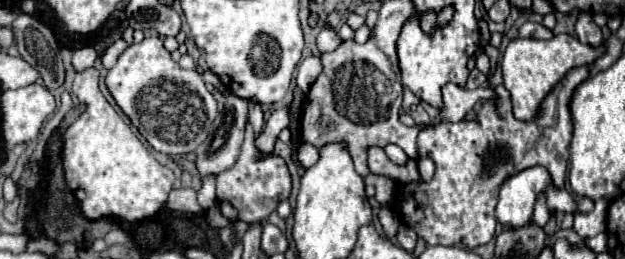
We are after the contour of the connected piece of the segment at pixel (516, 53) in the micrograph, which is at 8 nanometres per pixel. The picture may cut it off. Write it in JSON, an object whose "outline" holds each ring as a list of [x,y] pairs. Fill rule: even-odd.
{"outline":[[[554,35],[550,41],[520,39],[520,37],[512,39],[502,57],[502,75],[504,75],[504,85],[512,95],[516,119],[522,119],[522,121],[534,119],[534,115],[538,115],[538,103],[546,99],[546,95],[558,85],[558,81],[568,71],[582,65],[590,65],[604,53],[606,53],[604,43],[598,47],[582,45],[576,37],[570,37],[570,35]]]}

